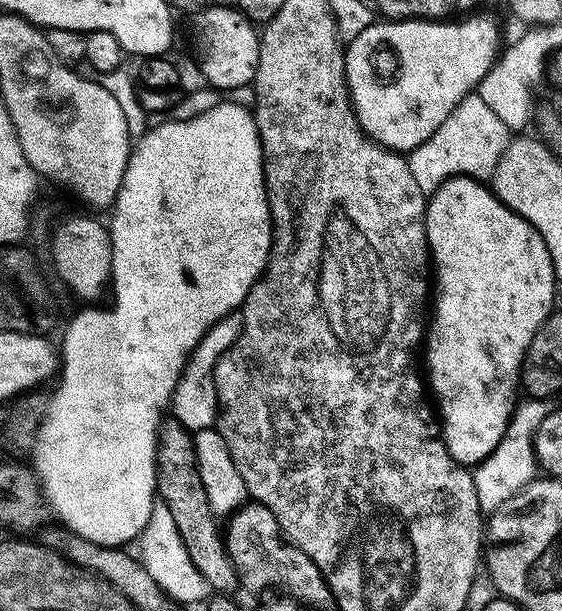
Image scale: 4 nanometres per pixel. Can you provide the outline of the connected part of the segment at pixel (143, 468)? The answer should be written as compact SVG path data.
M220 101L208 113L200 113L200 117L191 119L170 119L163 121L158 127L150 127L142 136L137 136L131 146L128 165L124 169L124 181L114 198L112 208L114 216L108 219L110 244L112 245L112 269L110 270L109 290L114 291L114 304L110 311L98 307L102 305L86 305L70 319L66 332L60 343L60 380L58 392L50 395L50 408L44 417L44 425L38 434L34 446L32 466L38 482L42 484L42 492L50 510L60 518L61 526L69 531L80 533L88 541L96 541L96 545L122 547L130 545L141 536L144 525L148 525L148 517L156 502L158 482L156 481L156 453L158 452L158 429L164 416L171 406L174 390L190 360L190 354L200 345L204 333L216 325L225 315L233 315L248 297L252 285L262 275L270 256L270 242L274 229L270 226L270 210L266 200L266 182L262 172L262 146L256 129L254 112L249 106L241 107L238 103Z

